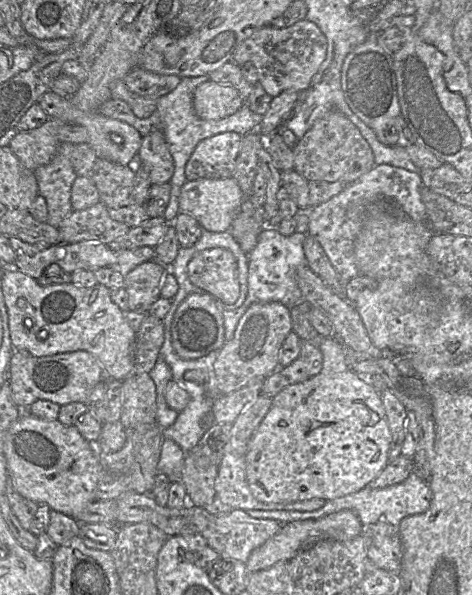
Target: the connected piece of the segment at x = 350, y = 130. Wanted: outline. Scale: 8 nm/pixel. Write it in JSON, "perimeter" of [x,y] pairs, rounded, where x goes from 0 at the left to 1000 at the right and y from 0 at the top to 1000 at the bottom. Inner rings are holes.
{"perimeter":[[[725,190],[669,203],[621,249],[623,284],[653,304],[750,308],[792,279],[792,259],[761,217]]]}

